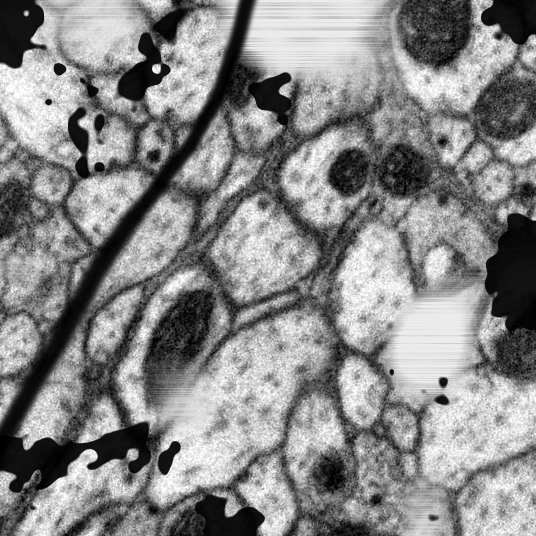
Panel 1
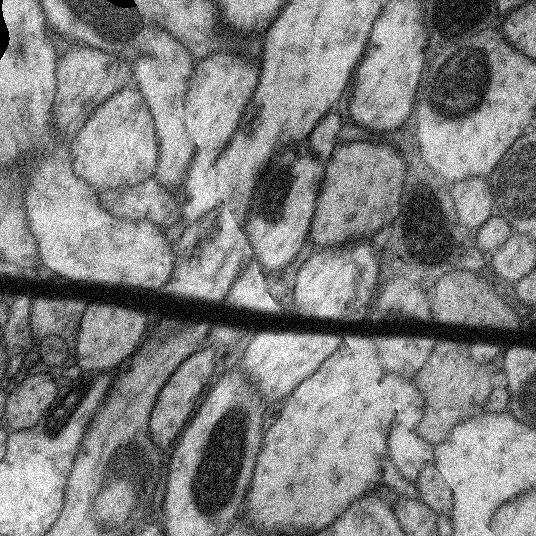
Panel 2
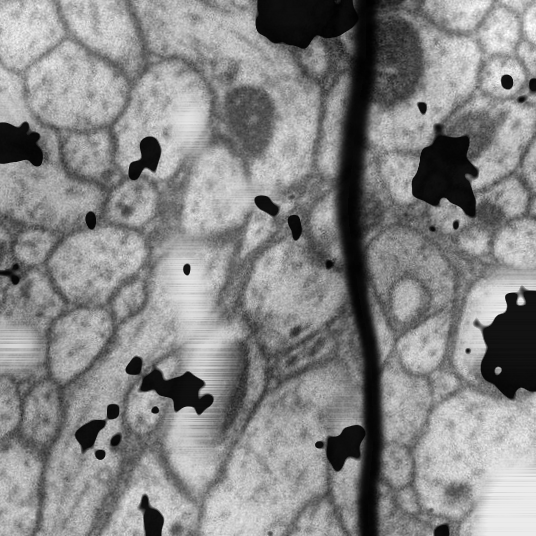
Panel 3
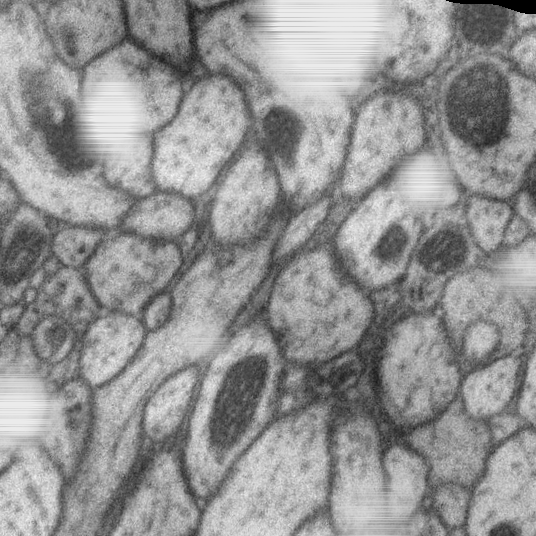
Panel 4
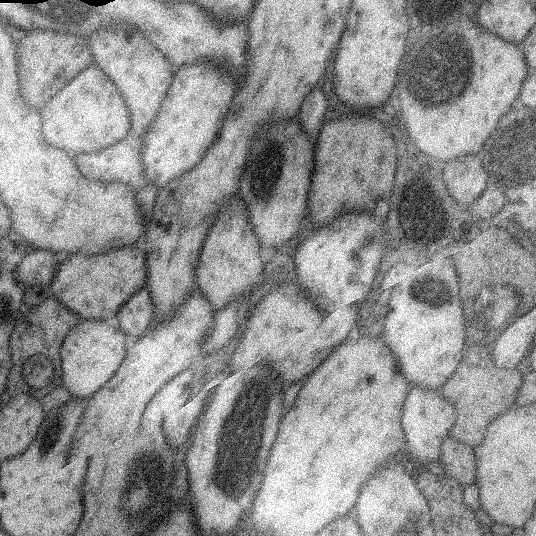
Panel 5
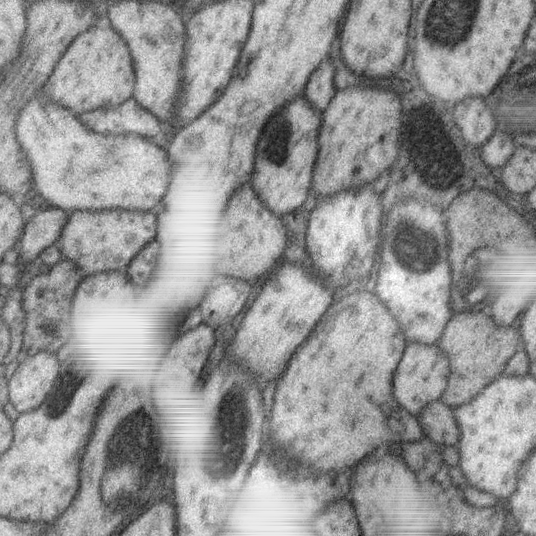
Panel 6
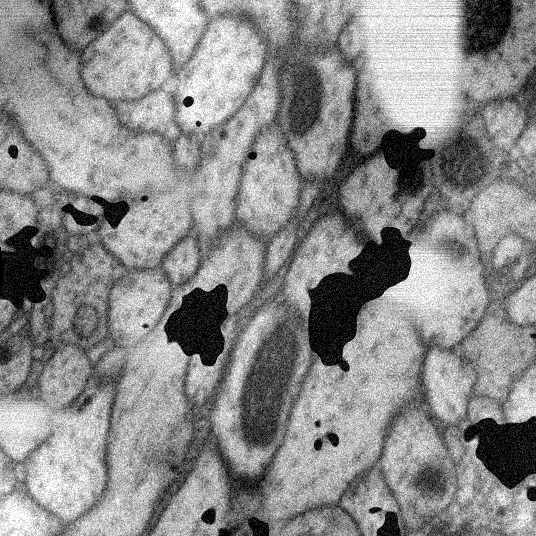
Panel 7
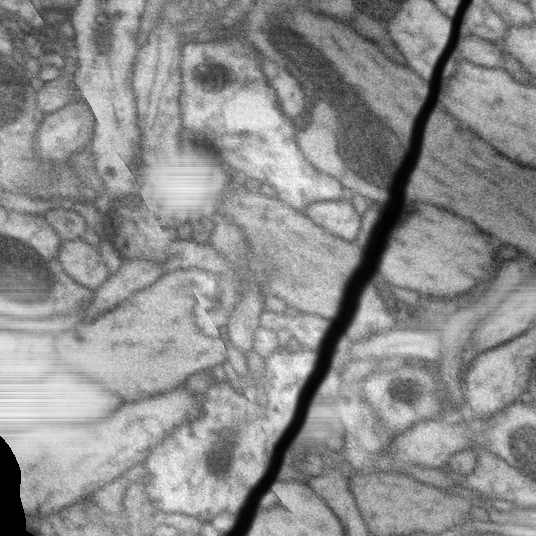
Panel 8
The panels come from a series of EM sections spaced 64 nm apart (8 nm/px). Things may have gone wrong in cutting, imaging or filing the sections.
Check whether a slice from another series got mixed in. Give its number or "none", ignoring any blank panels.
8

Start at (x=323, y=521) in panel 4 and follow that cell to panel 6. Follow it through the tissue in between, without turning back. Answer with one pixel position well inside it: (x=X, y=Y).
(x=340, y=535)

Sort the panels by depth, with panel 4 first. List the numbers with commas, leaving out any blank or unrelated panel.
4, 3, 1, 7, 5, 2, 6

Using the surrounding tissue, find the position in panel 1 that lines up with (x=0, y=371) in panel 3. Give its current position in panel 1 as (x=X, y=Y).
(x=20, y=308)

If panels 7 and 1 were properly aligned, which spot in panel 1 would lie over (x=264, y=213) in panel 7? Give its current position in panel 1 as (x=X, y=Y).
(x=192, y=187)

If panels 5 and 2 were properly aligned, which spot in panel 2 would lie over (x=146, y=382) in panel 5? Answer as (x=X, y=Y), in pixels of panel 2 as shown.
(x=162, y=364)

